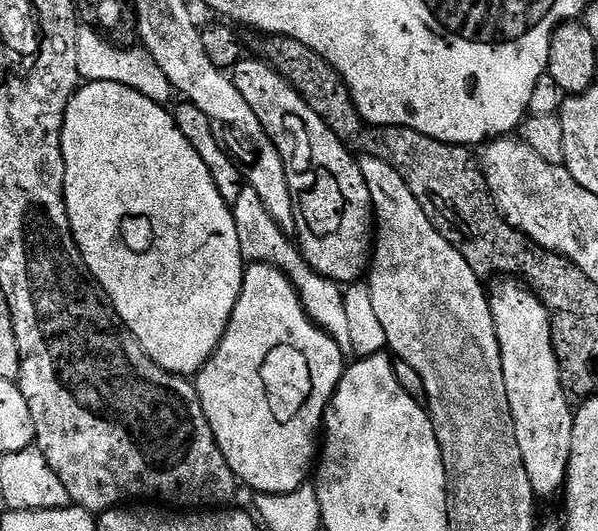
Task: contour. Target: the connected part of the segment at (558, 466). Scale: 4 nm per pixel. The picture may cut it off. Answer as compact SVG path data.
M503 279L500 285L490 286L489 300L491 302L491 314L493 315L493 323L497 331L497 341L501 347L501 367L505 371L505 391L509 395L509 407L513 415L513 427L517 435L517 447L521 447L521 459L525 463L525 471L529 475L529 483L533 487L536 498L551 497L555 492L564 488L567 480L567 468L569 467L569 459L571 458L571 448L573 447L573 423L575 422L575 414L573 405L570 405L569 394L563 387L563 374L559 371L559 360L555 354L555 340L551 334L551 312L543 306L543 301L536 293L531 292L530 288L522 280L519 279Z

